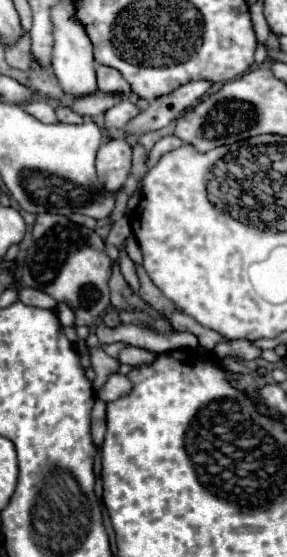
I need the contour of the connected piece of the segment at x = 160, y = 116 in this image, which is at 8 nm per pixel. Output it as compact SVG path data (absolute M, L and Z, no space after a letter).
M190 81L190 83L182 85L180 89L154 99L146 107L146 111L138 113L138 117L134 117L134 121L130 121L126 125L124 131L112 131L110 137L122 137L126 131L142 135L146 131L166 127L168 123L178 119L180 113L184 113L188 107L196 105L196 101L200 101L212 85L214 85L212 81Z

